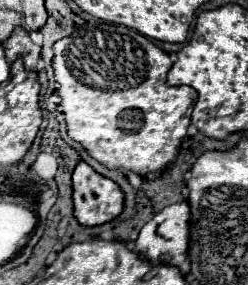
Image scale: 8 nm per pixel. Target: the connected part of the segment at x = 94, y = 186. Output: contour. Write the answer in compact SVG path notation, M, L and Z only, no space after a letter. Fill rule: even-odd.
M80 160L72 172L74 216L84 226L104 224L122 212L124 194L120 186L94 172L90 164Z

